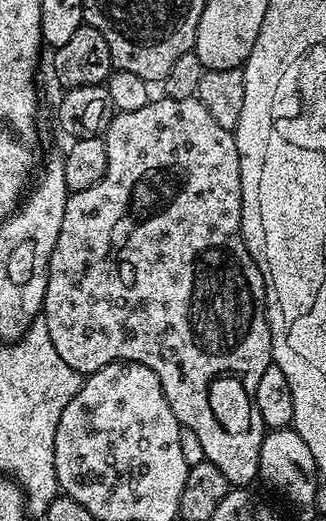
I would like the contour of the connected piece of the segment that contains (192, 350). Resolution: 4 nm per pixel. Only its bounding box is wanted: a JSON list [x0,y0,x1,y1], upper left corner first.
[42,96,274,486]

